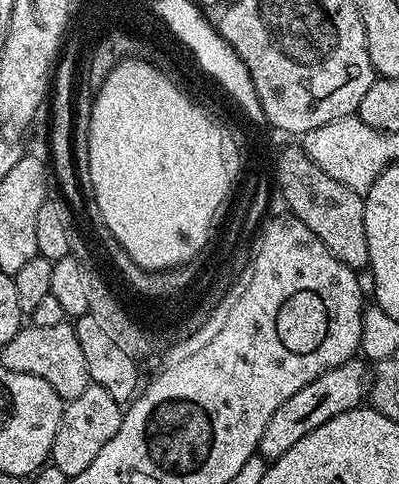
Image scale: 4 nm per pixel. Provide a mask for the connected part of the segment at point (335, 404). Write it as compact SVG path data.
M361 360L345 361L340 363L340 367L332 367L324 371L324 375L320 375L312 383L300 387L300 391L296 391L296 395L292 395L288 403L280 403L280 407L276 407L276 415L268 419L268 427L264 427L264 435L260 435L258 453L267 462L280 459L284 451L300 443L300 439L304 439L308 431L316 431L320 423L328 423L328 419L344 411L359 408L368 393L368 365L365 360L362 360L363 362Z

